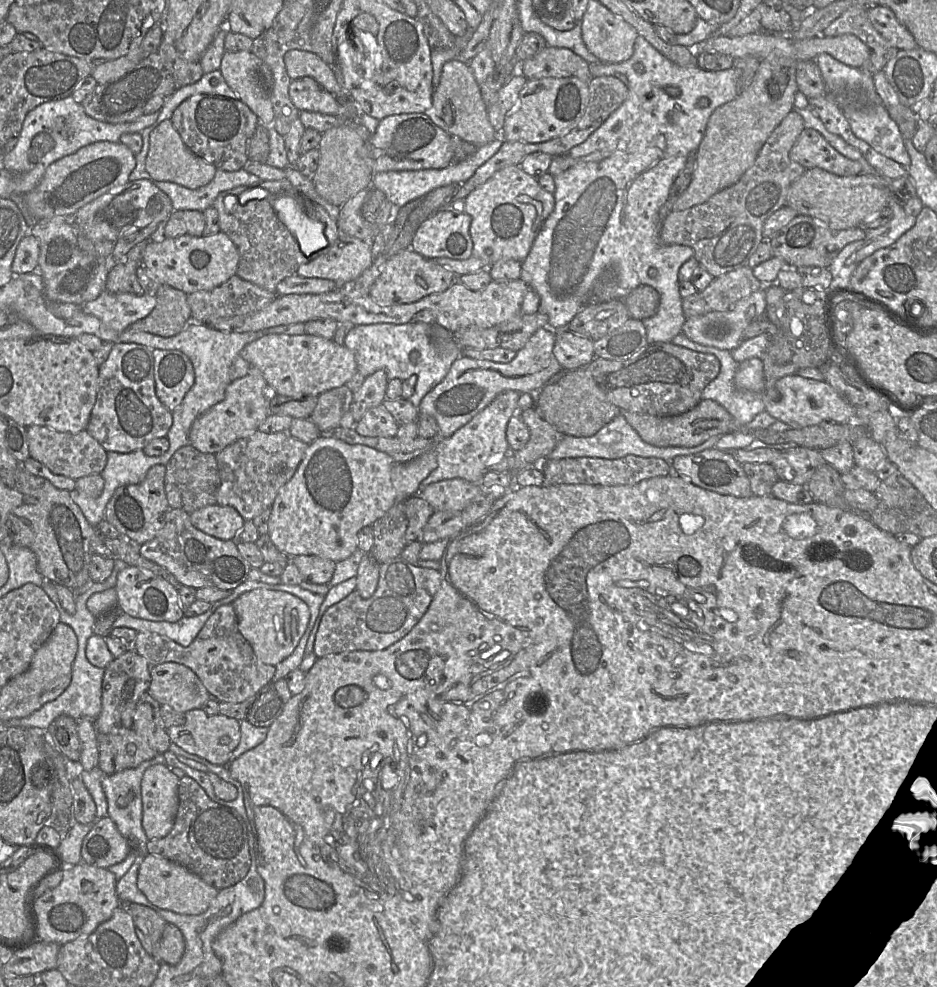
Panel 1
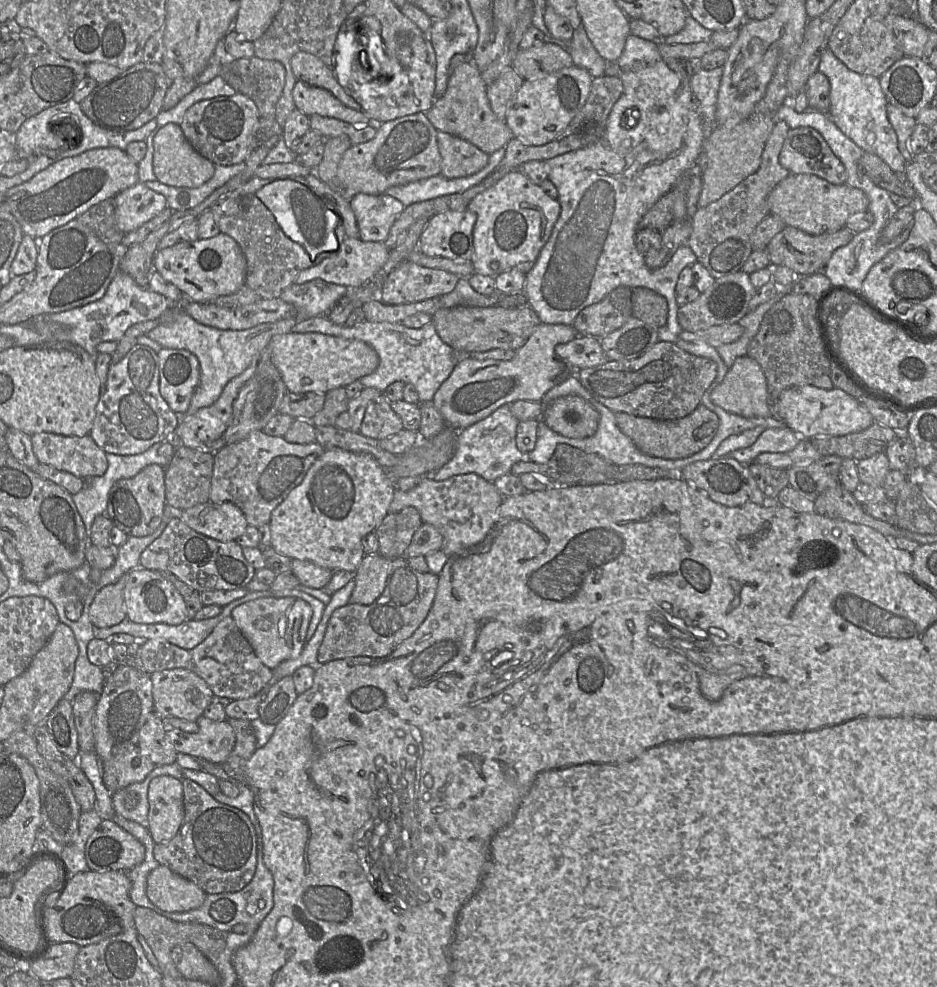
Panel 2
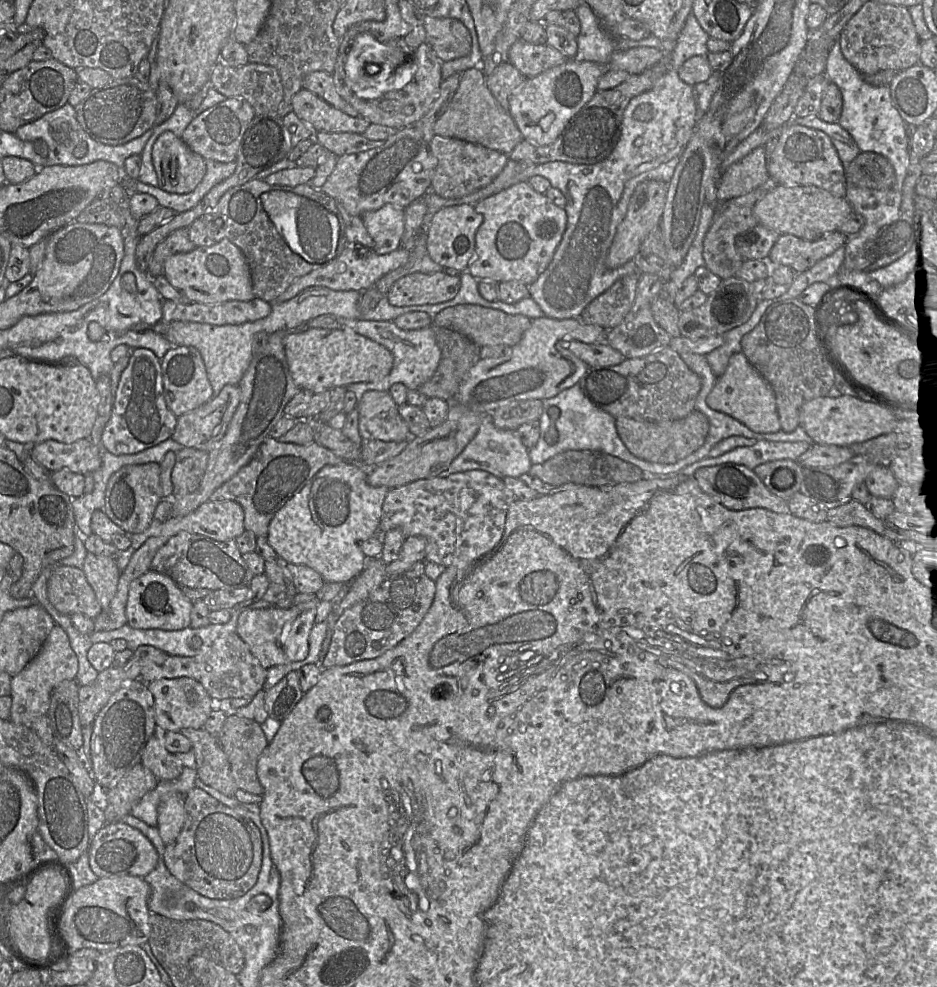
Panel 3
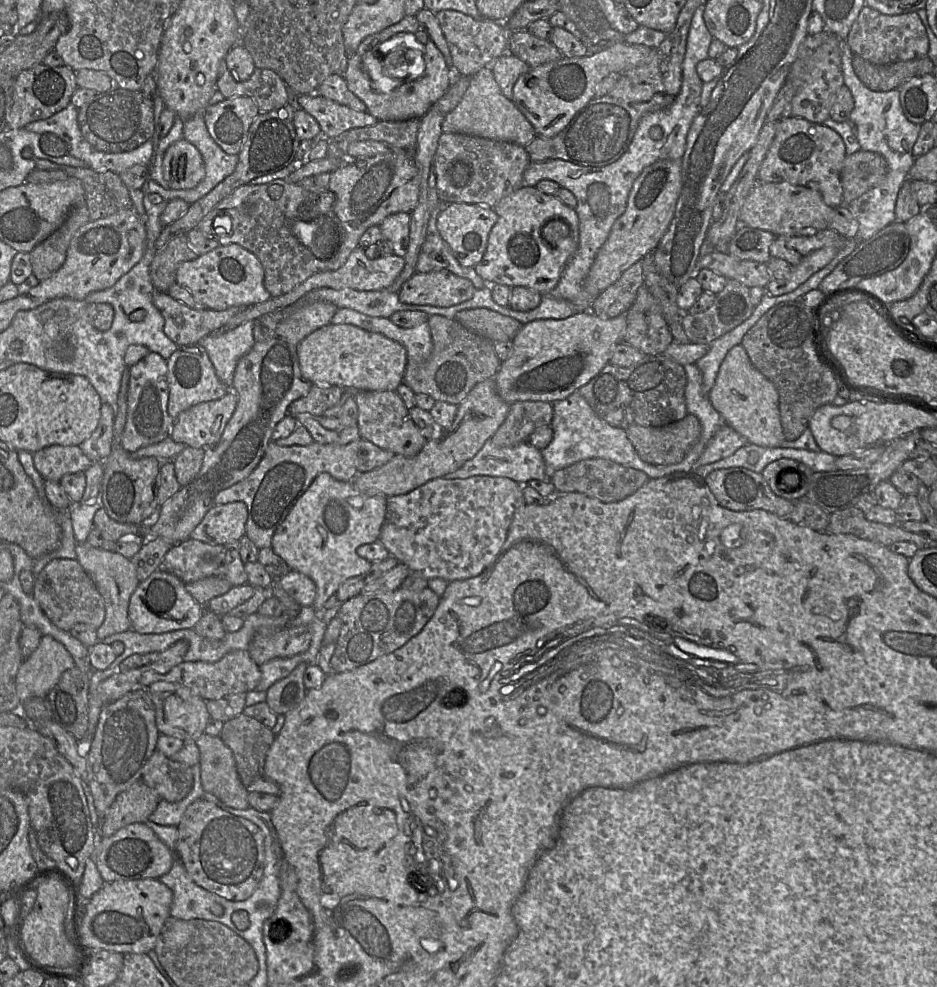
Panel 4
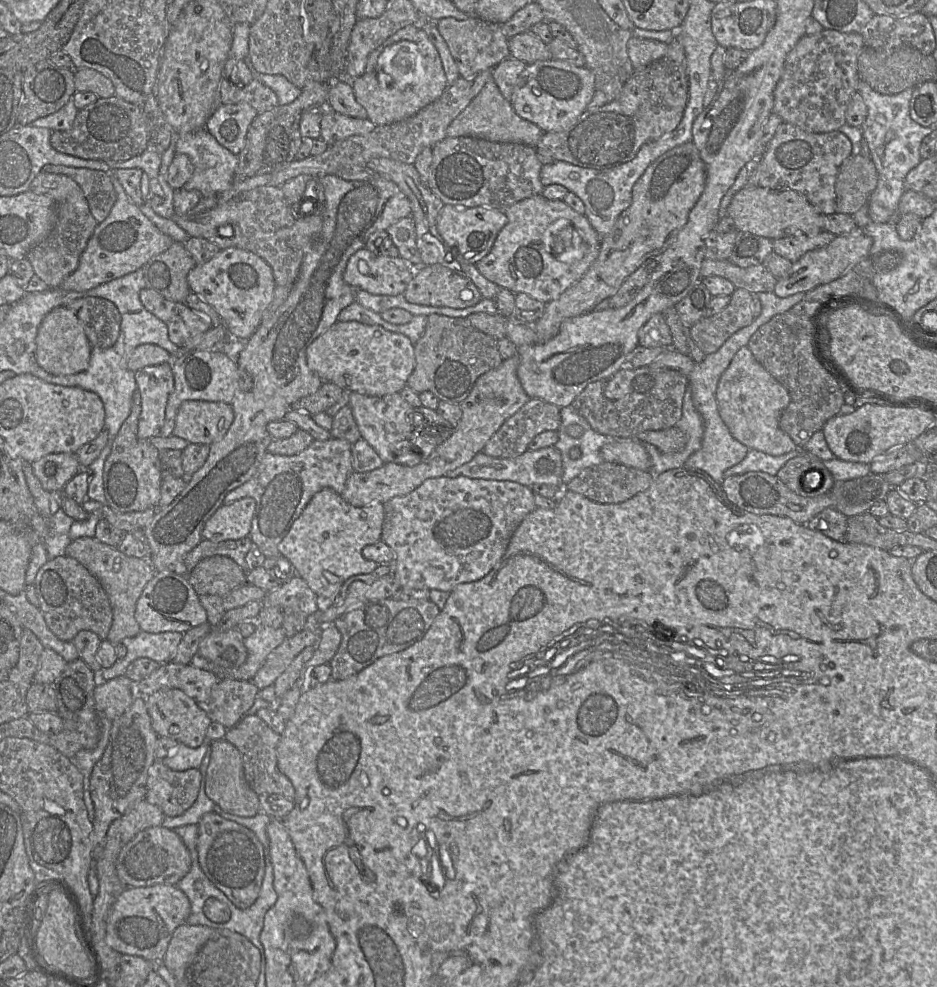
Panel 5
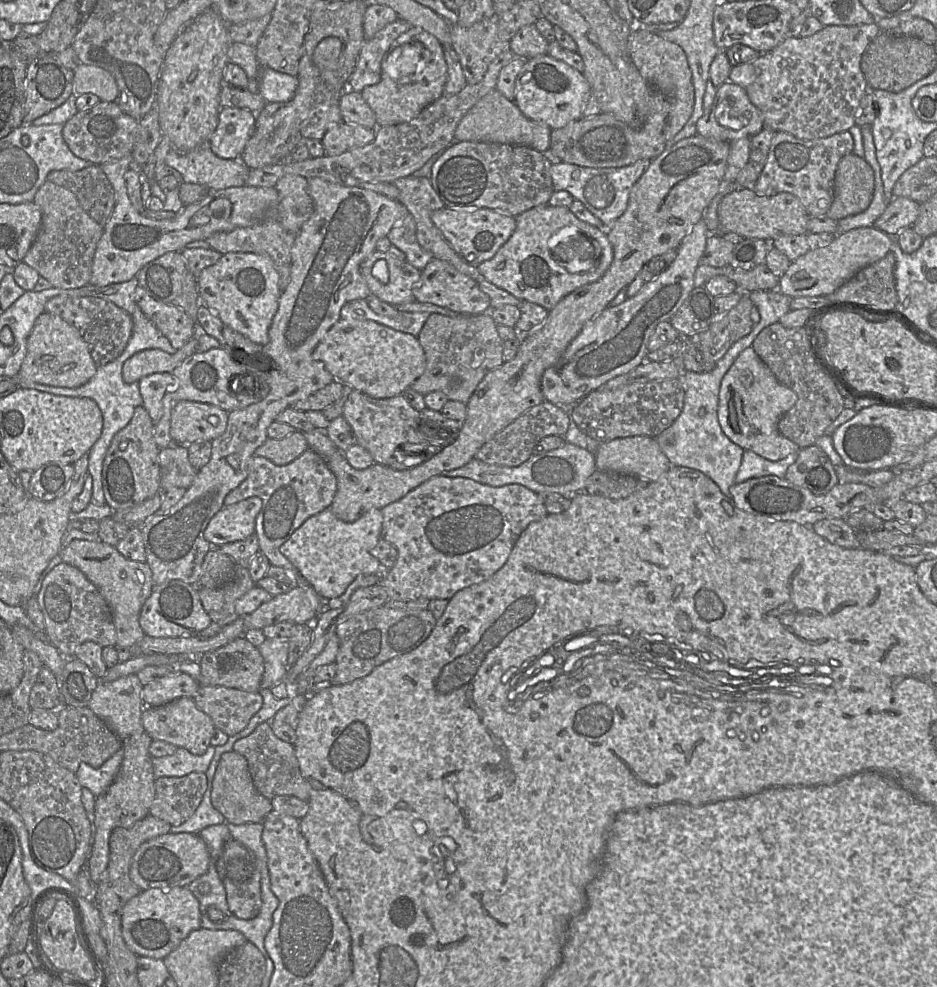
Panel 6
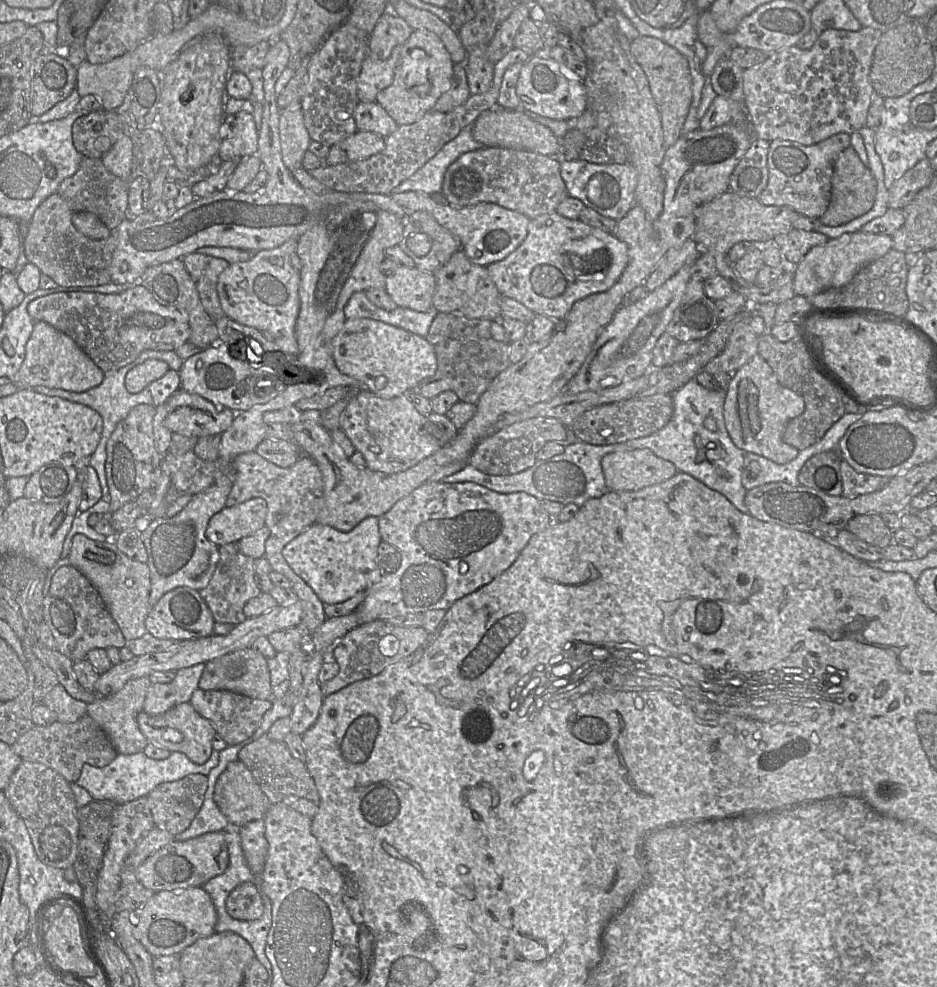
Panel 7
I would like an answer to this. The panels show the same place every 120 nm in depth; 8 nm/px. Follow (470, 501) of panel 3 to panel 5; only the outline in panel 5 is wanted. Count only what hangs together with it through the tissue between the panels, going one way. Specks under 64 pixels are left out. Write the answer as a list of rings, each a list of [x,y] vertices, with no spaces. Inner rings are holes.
[[[441,476],[426,479],[412,492],[394,497],[384,505],[381,540],[395,553],[392,574],[400,588],[436,589],[450,593],[458,584],[488,574],[501,560],[522,520],[537,506],[530,487],[515,481]]]

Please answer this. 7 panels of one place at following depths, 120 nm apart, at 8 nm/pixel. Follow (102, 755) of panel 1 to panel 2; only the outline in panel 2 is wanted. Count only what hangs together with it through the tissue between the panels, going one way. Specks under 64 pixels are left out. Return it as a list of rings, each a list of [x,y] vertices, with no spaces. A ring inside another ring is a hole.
[[[136,747],[130,753],[103,761],[102,779],[107,789],[114,793],[131,784],[142,782],[155,766],[151,759]]]

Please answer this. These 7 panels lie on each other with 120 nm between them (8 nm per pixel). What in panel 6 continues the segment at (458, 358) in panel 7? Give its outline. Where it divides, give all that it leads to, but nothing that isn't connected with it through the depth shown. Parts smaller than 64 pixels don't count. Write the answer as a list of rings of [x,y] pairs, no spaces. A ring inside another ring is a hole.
[[[490,313],[456,317],[430,314],[417,338],[425,353],[426,369],[410,387],[423,396],[441,391],[448,400],[466,404],[483,378],[505,362],[504,341]]]

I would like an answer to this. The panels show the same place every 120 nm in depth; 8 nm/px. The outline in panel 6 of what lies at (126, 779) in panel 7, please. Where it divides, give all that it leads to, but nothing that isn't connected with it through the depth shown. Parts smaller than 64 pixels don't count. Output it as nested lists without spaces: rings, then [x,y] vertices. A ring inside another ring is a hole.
[[[212,744],[202,755],[195,755],[184,748],[177,748],[172,755],[152,758],[155,778],[182,777],[192,772],[206,773],[213,757],[215,747]],[[122,748],[110,757],[101,767],[94,768],[81,763],[76,773],[82,787],[90,789],[97,797],[107,791],[114,782],[123,760]]]

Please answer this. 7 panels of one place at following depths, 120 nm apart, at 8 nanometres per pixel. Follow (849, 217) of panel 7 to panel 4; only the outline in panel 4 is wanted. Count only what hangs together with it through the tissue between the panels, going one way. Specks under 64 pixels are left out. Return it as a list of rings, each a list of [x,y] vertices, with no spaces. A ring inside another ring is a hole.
[[[860,150],[847,155],[841,169],[843,205],[880,185],[887,177],[888,163],[879,153]]]

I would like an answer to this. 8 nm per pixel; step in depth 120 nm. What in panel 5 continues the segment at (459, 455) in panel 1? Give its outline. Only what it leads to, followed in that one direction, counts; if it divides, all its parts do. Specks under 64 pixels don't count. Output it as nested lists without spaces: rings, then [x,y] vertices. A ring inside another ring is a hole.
[[[550,446],[538,450],[527,449],[519,456],[512,458],[492,457],[480,451],[469,462],[452,471],[448,471],[445,476],[451,478],[466,476],[475,479],[508,480],[518,482],[530,488],[535,484],[548,484],[563,488],[562,473],[561,454],[555,447]]]

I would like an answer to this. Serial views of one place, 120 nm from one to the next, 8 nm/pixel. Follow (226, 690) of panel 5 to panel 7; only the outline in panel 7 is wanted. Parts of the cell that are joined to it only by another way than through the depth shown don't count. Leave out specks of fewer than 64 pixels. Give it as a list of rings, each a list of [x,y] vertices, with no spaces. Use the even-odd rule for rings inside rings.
[[[196,689],[190,703],[204,718],[208,719],[216,728],[218,734],[228,746],[238,745],[250,738],[261,724],[264,714],[272,707],[269,700],[251,698],[226,690]]]

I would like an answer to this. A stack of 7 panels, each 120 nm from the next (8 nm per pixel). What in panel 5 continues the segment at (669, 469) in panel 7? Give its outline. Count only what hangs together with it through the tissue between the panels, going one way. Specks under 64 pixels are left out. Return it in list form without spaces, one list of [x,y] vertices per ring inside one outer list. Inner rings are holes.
[[[616,439],[615,442],[603,445],[601,455],[606,462],[651,471],[651,458],[642,442],[637,439]]]

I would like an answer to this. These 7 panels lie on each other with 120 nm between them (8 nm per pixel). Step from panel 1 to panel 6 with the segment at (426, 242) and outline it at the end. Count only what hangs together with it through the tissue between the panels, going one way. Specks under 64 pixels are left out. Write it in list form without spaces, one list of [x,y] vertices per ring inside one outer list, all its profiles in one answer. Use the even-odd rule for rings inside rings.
[[[443,207],[431,213],[431,219],[441,231],[453,250],[468,264],[478,266],[495,256],[500,247],[511,237],[516,229],[515,217],[489,208],[452,209]]]

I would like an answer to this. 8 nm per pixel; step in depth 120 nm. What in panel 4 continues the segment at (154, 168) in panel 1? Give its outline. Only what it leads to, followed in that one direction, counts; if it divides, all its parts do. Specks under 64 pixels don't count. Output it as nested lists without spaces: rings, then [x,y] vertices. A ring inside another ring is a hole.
[[[184,139],[167,148],[162,166],[164,180],[173,190],[194,188],[205,176],[200,152]]]

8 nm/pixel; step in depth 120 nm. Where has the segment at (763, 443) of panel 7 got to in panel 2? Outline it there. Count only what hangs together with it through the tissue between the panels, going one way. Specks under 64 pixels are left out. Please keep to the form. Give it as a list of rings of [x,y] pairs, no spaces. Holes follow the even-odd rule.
[[[747,355],[736,358],[710,399],[725,411],[745,418],[771,415],[766,377],[758,362]]]

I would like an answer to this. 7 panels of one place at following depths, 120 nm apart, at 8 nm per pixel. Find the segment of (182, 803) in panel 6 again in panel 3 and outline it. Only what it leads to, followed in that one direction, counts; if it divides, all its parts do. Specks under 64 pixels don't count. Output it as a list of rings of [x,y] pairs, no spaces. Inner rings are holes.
[[[160,731],[150,737],[142,755],[142,764],[159,781],[175,780],[181,775],[184,769],[184,765],[176,754],[166,749]]]

